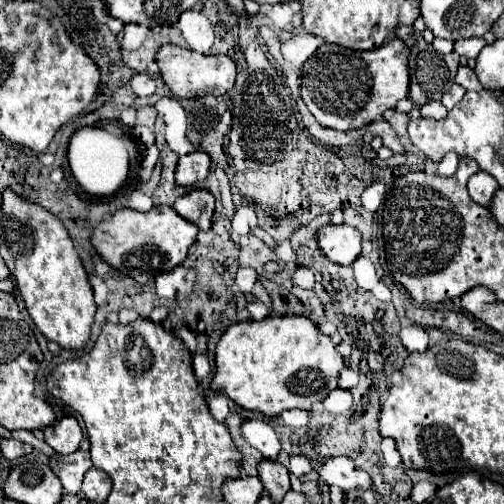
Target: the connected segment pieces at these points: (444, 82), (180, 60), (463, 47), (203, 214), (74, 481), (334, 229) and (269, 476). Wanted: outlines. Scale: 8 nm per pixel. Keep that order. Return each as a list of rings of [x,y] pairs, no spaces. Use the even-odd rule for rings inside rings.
[[[399,27],[395,31],[395,37],[403,39],[405,45],[411,49],[411,55],[409,55],[409,75],[411,75],[409,99],[417,105],[441,99],[443,93],[453,85],[453,79],[455,79],[455,73],[459,67],[459,55],[457,53],[449,53],[449,55],[435,53],[433,47],[423,39],[423,35],[419,31],[415,31],[413,27]]]
[[[163,45],[157,53],[157,65],[161,69],[161,77],[171,89],[171,93],[179,99],[185,97],[203,97],[203,95],[225,95],[235,85],[237,67],[229,55],[201,55],[191,49],[181,49],[177,45]]]
[[[463,39],[463,41],[455,41],[455,51],[461,55],[461,57],[477,57],[479,51],[485,47],[485,39]]]
[[[193,189],[177,197],[173,207],[181,217],[195,223],[201,231],[207,231],[215,211],[215,197],[207,189]]]
[[[79,449],[73,455],[53,455],[49,461],[53,473],[61,479],[65,493],[79,493],[83,475],[93,467],[89,451]]]
[[[327,225],[317,235],[321,253],[337,265],[351,265],[361,255],[361,233],[355,227]]]
[[[263,459],[263,461],[259,461],[257,471],[259,471],[259,479],[265,487],[265,493],[269,493],[275,503],[281,503],[285,493],[289,491],[289,471],[287,471],[287,467],[281,465],[279,461]]]

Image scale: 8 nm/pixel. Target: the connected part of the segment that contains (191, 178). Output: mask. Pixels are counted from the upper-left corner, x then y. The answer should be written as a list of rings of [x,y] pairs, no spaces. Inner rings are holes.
[[[193,151],[179,157],[179,165],[175,169],[175,181],[179,181],[179,185],[185,187],[203,181],[209,175],[209,163],[211,159],[203,151]]]

